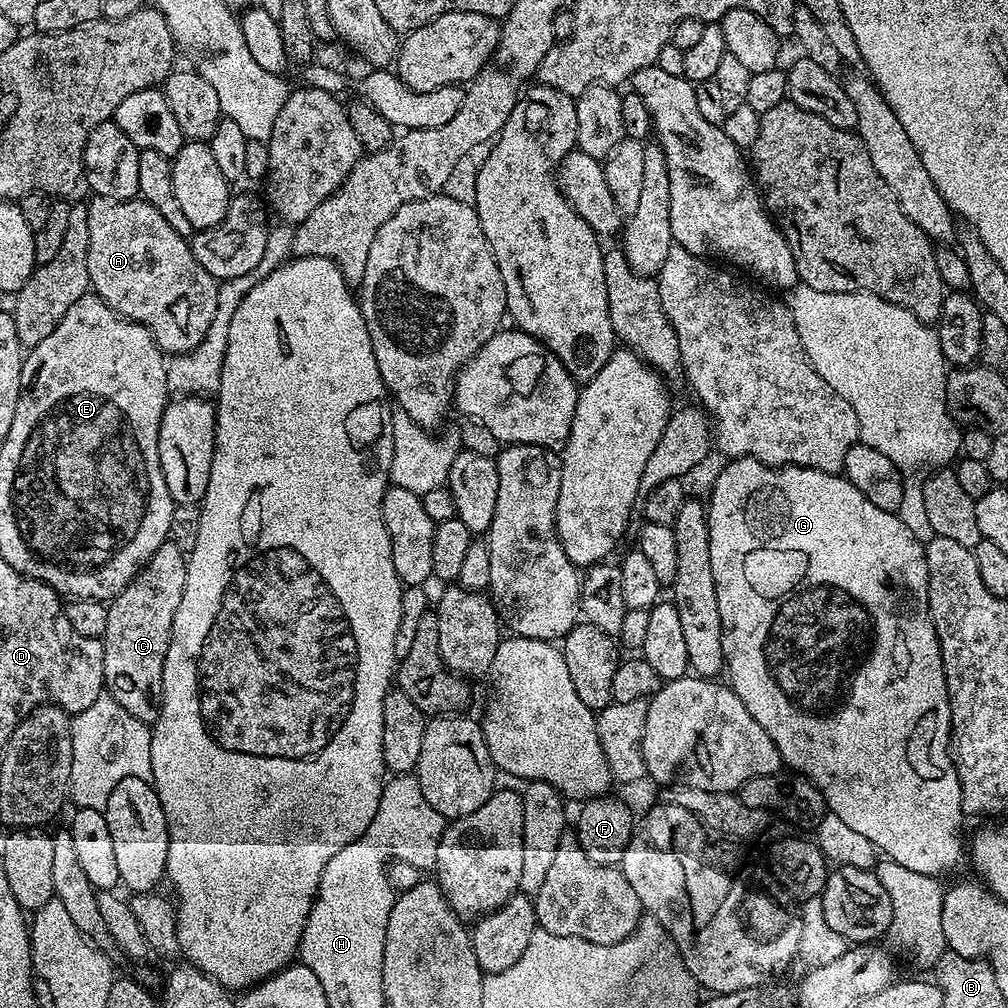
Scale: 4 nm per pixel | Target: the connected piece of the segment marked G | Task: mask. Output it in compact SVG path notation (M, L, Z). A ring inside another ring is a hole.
M738 456L727 461L728 464L716 476L712 484L712 497L707 497L706 507L708 510L708 537L710 538L710 570L714 570L714 586L718 590L718 614L722 614L722 646L724 647L724 663L726 665L726 680L732 689L742 698L742 706L750 710L754 722L770 734L774 746L778 746L778 754L785 765L788 764L793 773L799 774L808 783L819 790L823 803L828 803L827 811L846 822L847 826L862 834L873 844L877 853L883 854L887 859L898 862L898 866L906 866L909 870L918 870L918 874L939 877L940 872L948 872L960 860L960 855L965 855L966 840L960 837L960 827L966 821L964 807L960 805L962 790L960 789L960 775L956 772L956 762L953 749L950 747L952 739L952 715L950 714L950 702L948 701L948 687L946 686L946 674L942 666L942 654L938 634L934 630L934 622L928 613L928 571L926 570L925 545L921 544L906 526L902 526L899 515L886 510L878 510L858 486L854 486L843 474L833 474L814 470L813 468L799 468L793 464L782 468L772 468L768 464L758 462L749 456Z

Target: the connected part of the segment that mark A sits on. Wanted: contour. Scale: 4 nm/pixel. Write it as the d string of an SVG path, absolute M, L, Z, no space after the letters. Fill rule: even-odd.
M93 195L87 201L90 222L90 250L88 251L88 283L103 303L110 305L125 320L133 320L150 330L156 345L165 354L194 351L205 338L219 308L218 280L206 272L205 267L194 258L191 243L179 236L142 198L116 201Z

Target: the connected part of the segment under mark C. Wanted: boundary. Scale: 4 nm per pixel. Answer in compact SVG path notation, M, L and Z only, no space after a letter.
M165 542L139 574L117 596L112 597L108 604L104 641L104 687L107 695L113 696L134 718L145 722L155 721L160 706L162 690L162 674L166 662L166 650L170 646L174 614L178 614L178 602L182 602L182 590L186 590L186 574L188 566L185 553L173 542Z

